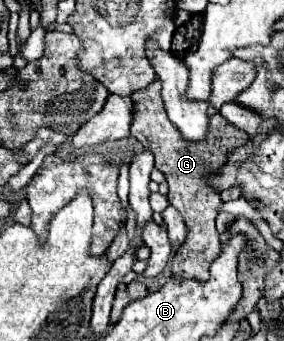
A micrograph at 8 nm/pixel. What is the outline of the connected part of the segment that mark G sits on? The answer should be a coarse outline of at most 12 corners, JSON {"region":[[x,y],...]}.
{"region":[[160,85],[132,95],[136,137],[156,157],[184,223],[172,277],[210,277],[220,195],[208,187],[248,135],[216,113],[186,141]]}

